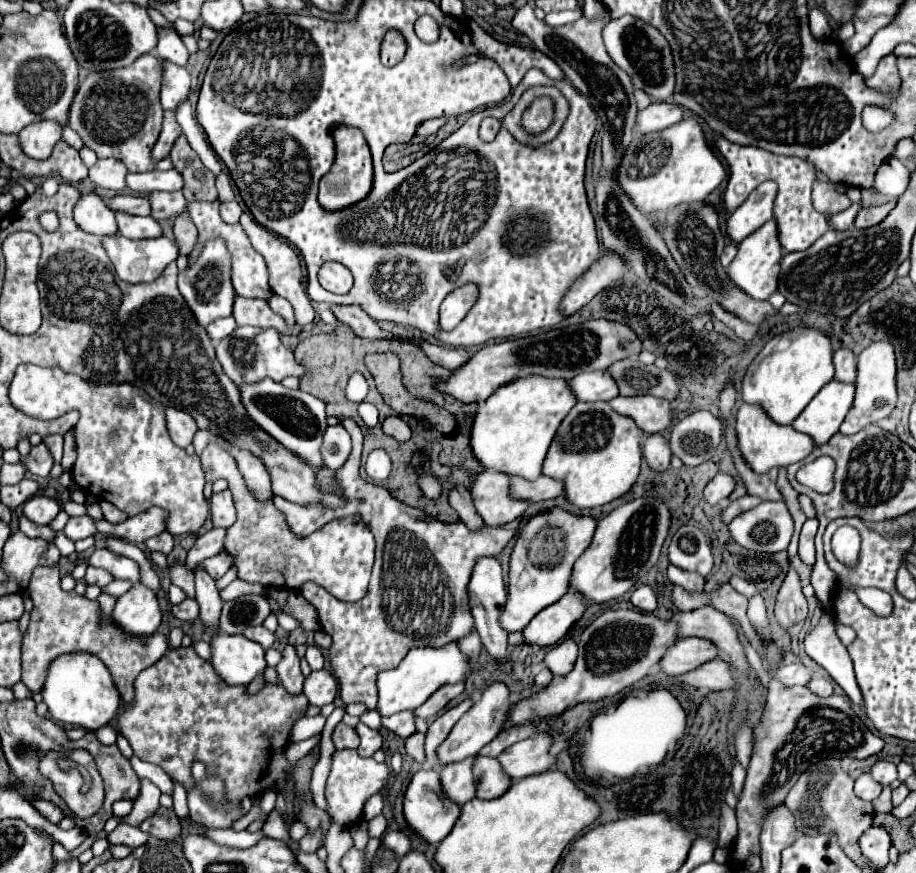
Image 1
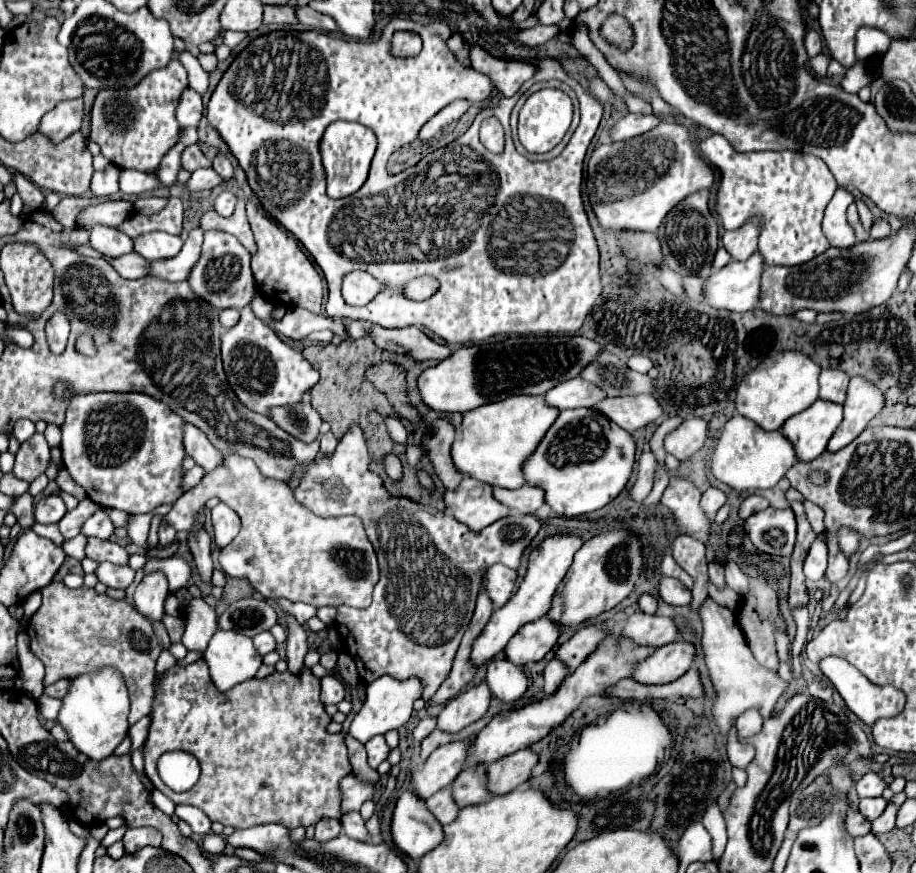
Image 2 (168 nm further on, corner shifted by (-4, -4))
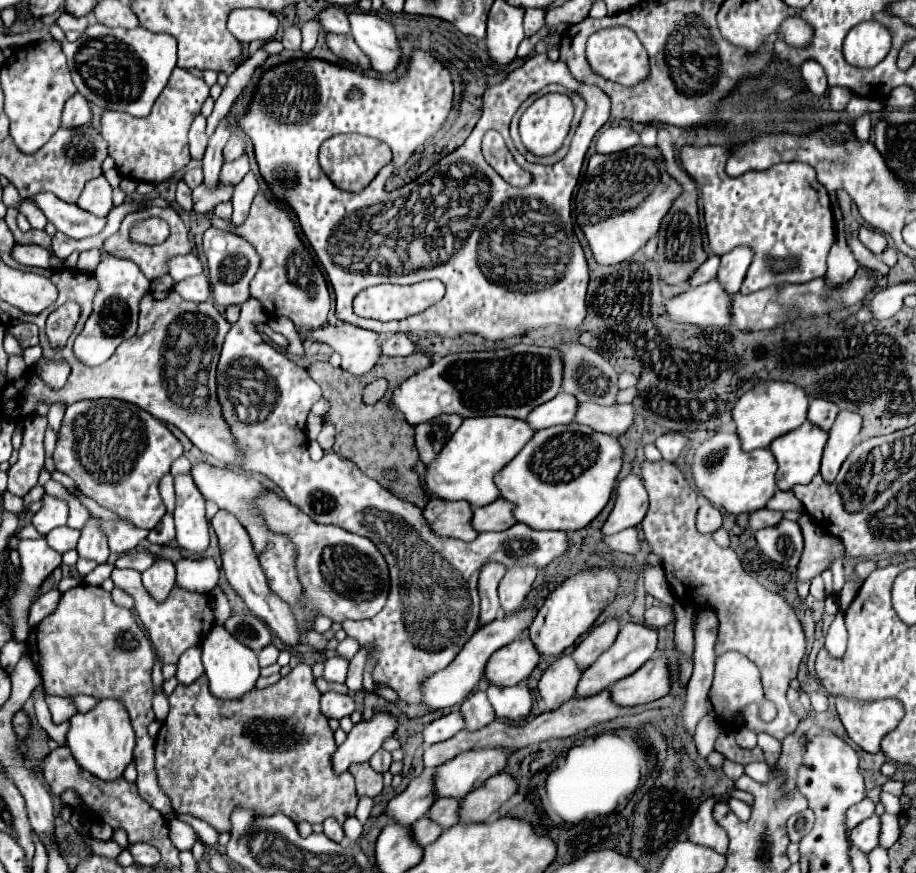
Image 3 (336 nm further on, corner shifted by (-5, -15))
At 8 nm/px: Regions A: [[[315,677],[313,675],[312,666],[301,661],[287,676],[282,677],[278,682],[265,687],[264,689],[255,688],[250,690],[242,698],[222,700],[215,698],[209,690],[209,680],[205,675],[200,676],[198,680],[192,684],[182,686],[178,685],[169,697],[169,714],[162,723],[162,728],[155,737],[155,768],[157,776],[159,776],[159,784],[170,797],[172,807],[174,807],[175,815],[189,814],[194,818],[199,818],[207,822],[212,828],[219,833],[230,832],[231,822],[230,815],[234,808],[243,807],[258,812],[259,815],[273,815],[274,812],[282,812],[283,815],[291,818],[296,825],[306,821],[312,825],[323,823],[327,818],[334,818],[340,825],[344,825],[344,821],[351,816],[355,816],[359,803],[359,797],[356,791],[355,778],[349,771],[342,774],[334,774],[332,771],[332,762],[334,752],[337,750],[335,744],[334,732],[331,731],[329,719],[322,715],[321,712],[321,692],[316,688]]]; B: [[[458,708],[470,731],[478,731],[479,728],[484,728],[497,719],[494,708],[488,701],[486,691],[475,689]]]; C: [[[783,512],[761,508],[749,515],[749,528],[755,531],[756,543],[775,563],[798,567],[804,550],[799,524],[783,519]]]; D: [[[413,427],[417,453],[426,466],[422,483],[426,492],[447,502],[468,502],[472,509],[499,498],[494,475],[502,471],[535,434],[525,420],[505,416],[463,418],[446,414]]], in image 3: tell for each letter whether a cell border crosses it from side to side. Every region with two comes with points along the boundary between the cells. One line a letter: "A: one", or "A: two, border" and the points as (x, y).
A: one
B: one
C: two, border (782, 518), (773, 525), (758, 528), (755, 531)
D: two, border (464, 418), (441, 449), (425, 464)

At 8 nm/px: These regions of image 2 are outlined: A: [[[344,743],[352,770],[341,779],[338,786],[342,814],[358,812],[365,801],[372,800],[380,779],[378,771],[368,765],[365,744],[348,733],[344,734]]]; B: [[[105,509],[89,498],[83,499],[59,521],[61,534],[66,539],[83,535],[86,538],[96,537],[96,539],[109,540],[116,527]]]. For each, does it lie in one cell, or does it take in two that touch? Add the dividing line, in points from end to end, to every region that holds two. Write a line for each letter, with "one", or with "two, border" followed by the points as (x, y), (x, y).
A: two, border (351, 771), (364, 777), (376, 783)
B: two, border (102, 508), (99, 508), (82, 523), (79, 531), (80, 534)

